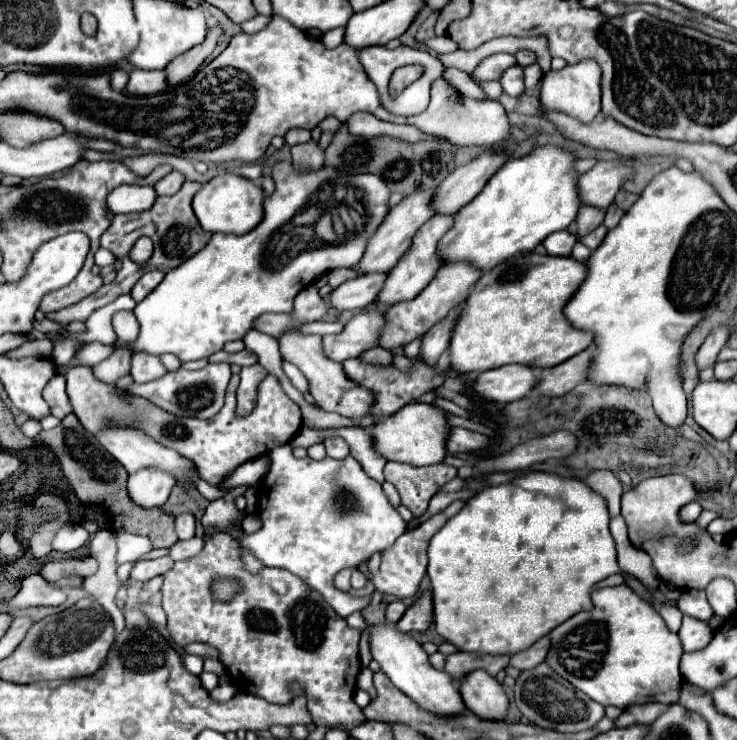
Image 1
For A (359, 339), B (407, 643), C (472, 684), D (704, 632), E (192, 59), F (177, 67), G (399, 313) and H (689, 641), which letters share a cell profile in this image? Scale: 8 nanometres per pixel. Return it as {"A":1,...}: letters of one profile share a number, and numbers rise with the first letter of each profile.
{"A":1,"B":2,"C":3,"D":4,"E":5,"F":5,"G":6,"H":4}

